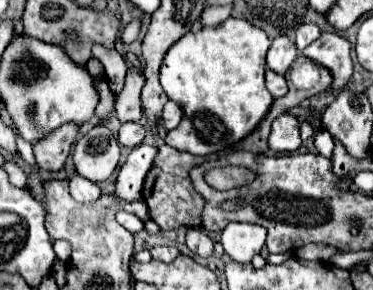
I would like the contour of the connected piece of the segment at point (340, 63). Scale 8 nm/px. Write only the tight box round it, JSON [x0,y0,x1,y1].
[303,32,353,90]

